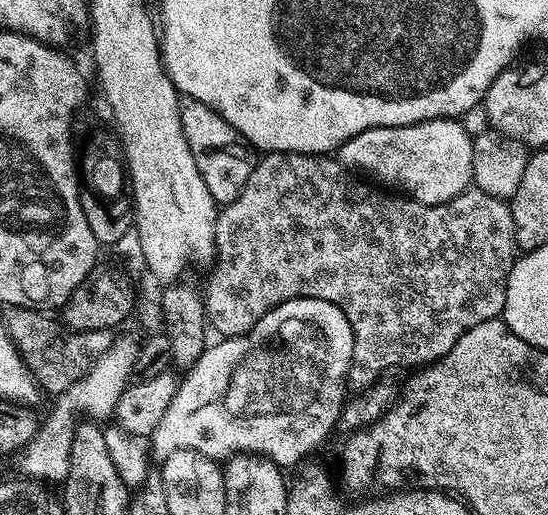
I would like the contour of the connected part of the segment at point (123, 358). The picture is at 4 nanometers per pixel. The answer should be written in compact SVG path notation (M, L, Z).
M128 333L113 336L109 347L91 364L87 372L56 398L48 420L44 419L33 440L23 448L23 471L31 478L63 482L68 473L72 439L80 421L103 421L113 414L115 406L131 380L141 342Z

